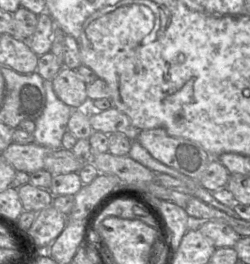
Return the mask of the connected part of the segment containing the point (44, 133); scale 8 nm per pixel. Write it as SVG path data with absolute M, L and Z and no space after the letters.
M52 79L44 80L44 89L46 104L42 114L35 120L34 143L50 150L59 150L73 109L57 97Z

